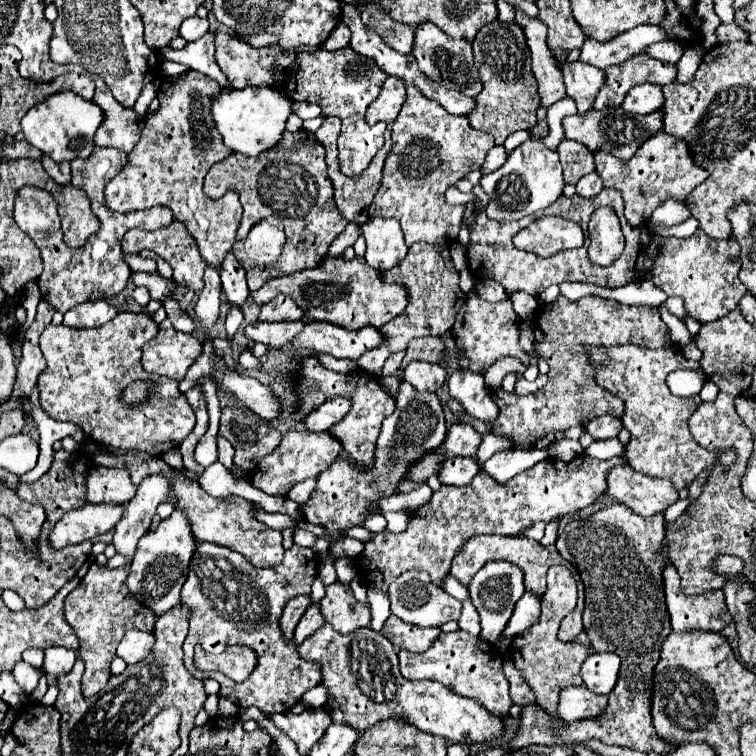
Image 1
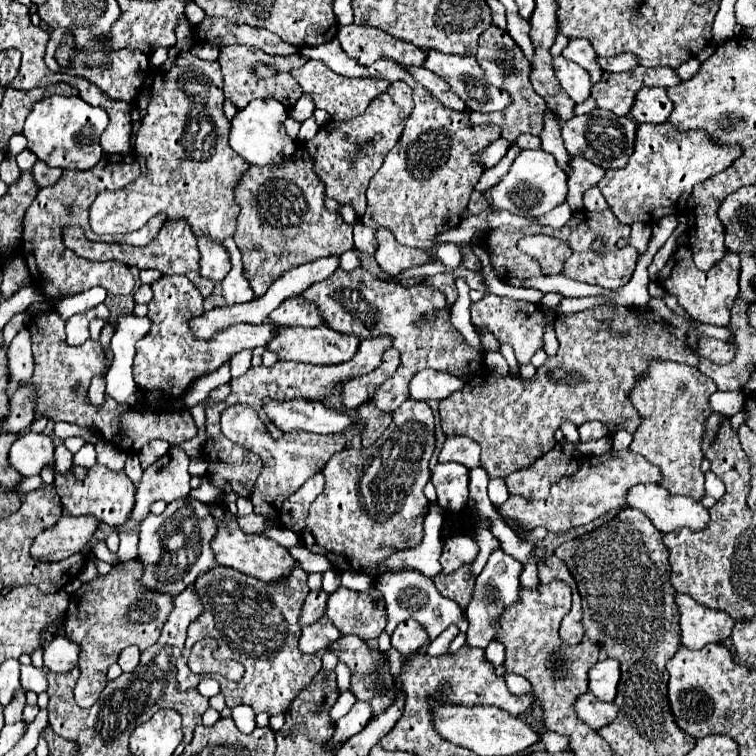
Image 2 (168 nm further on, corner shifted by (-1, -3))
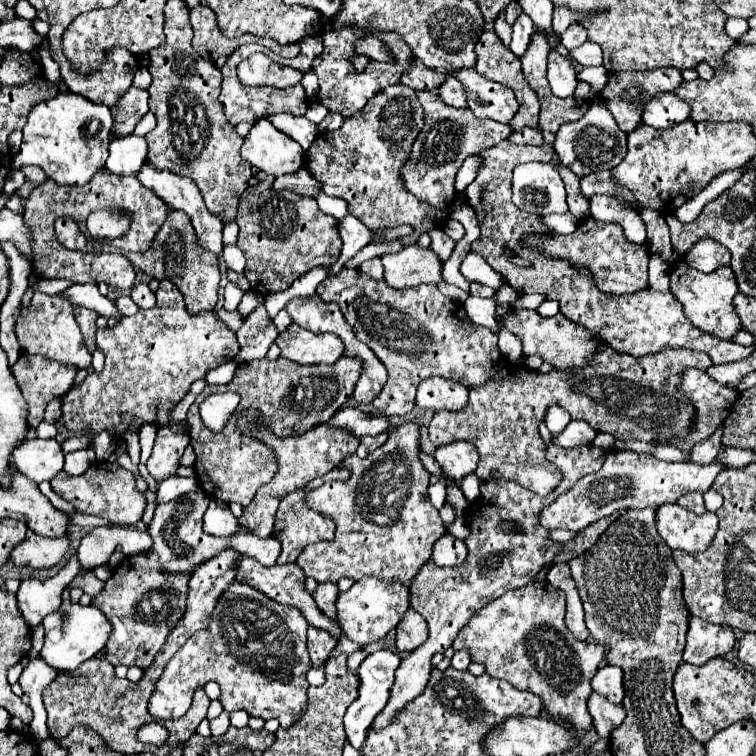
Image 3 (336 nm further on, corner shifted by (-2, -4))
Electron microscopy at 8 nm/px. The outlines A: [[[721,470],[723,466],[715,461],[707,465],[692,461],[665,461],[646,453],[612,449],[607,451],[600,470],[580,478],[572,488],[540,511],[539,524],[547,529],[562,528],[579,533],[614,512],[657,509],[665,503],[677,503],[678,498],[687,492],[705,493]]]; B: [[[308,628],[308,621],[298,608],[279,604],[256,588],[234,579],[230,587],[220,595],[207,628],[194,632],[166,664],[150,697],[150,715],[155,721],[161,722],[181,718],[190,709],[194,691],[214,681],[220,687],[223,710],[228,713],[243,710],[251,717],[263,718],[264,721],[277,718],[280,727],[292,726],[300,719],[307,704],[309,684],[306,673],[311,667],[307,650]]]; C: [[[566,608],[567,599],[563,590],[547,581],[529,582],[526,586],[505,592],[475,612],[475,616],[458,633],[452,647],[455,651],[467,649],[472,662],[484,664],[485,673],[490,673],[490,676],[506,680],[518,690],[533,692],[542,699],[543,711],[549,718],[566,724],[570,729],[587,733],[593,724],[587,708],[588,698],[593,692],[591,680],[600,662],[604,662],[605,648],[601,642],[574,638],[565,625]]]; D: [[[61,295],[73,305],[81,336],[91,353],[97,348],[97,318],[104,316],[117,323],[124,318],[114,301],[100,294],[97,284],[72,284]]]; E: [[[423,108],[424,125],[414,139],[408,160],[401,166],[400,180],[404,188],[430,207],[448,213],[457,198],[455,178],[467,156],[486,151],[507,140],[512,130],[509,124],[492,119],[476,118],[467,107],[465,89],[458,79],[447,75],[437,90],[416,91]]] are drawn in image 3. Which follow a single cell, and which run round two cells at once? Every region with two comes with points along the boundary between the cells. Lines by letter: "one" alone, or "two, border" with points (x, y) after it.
A: one
B: one
C: one
D: two, border (73, 306), (80, 305), (92, 308), (99, 315)
E: two, border (436, 90), (437, 95), (449, 105), (466, 107)

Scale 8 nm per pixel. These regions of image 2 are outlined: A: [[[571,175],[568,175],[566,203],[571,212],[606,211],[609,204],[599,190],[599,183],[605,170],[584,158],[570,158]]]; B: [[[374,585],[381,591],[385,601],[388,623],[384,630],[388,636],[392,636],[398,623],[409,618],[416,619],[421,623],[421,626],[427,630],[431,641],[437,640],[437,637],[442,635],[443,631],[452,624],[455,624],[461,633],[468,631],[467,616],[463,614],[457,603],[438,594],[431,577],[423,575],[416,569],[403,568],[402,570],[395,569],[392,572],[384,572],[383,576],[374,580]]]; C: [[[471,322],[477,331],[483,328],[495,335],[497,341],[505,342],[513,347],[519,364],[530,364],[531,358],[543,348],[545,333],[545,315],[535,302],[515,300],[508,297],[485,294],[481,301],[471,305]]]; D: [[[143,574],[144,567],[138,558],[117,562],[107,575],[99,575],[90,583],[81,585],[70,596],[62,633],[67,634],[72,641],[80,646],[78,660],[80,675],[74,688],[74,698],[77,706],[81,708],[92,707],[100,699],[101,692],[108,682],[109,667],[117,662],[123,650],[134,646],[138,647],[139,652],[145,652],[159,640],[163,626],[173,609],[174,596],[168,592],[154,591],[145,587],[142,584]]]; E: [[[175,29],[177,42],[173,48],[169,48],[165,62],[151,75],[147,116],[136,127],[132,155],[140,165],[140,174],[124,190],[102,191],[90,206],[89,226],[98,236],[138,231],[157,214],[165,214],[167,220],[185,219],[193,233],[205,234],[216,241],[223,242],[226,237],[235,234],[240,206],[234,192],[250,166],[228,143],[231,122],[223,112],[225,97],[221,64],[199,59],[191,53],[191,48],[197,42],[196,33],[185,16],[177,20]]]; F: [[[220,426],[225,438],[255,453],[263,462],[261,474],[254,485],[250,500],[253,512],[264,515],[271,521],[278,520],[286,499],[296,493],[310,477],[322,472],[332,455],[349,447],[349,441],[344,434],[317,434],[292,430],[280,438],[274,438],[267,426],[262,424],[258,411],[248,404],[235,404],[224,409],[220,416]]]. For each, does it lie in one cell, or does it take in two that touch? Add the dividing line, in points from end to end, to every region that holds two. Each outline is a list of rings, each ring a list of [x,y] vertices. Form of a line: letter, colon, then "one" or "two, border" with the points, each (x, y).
A: two, border (596, 186), (591, 186), (583, 194), (584, 209)
B: one
C: one
D: one
E: one
F: one

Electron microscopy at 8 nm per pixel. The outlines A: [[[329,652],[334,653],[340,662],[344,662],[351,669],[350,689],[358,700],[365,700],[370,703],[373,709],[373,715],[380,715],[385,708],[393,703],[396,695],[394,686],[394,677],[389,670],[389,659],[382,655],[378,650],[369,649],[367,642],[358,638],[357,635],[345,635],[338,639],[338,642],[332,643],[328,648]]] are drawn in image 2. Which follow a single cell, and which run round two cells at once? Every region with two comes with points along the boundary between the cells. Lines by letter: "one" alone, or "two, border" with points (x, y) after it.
A: one

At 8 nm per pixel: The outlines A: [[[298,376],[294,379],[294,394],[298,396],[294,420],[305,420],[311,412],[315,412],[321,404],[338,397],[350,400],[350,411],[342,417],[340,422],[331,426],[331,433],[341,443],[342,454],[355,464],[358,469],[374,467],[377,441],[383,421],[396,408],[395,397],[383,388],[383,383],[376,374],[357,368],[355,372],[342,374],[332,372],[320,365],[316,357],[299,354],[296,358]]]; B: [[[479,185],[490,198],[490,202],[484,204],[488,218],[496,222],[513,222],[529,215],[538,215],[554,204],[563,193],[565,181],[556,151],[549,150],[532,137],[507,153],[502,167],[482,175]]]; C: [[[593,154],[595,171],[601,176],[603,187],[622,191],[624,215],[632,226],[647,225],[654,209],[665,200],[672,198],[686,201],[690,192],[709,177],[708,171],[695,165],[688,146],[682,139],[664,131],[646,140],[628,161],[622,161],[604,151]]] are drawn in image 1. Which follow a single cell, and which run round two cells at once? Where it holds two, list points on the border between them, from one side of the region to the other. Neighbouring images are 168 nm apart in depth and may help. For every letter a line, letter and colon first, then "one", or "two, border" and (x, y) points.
A: one
B: one
C: one

